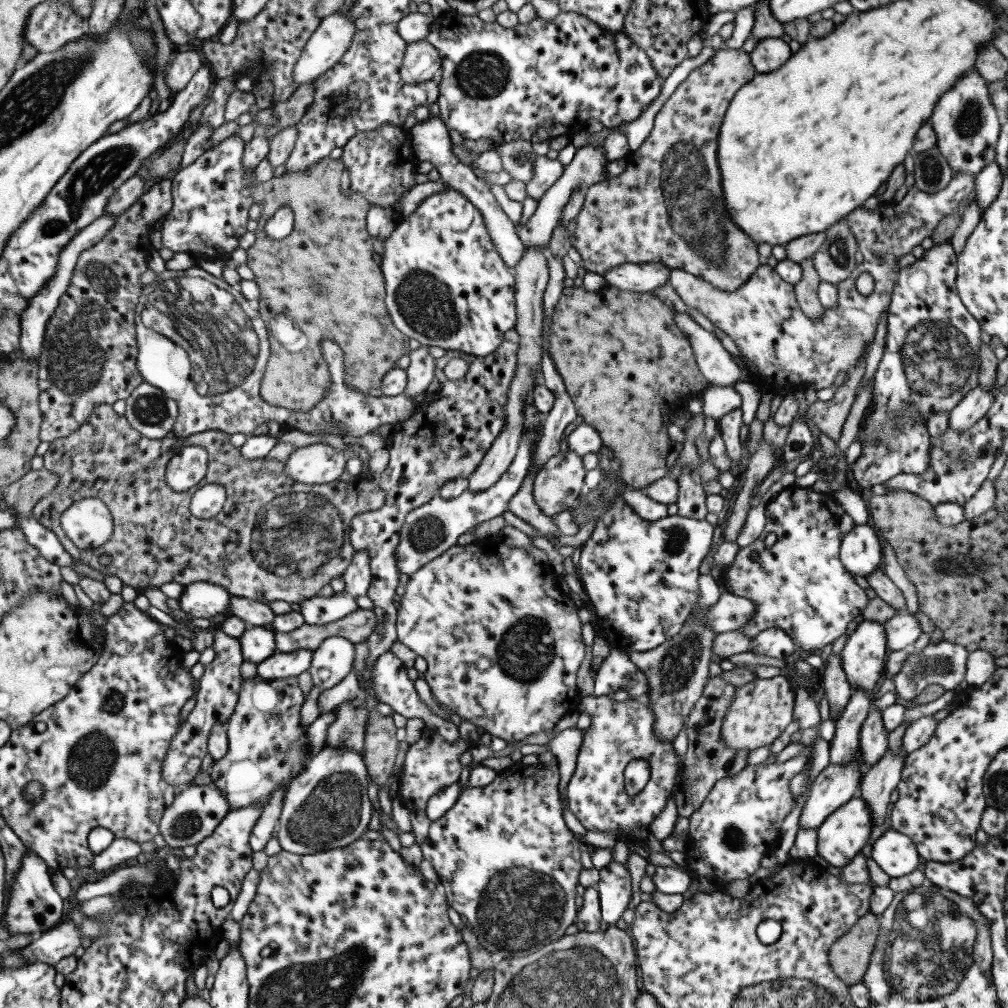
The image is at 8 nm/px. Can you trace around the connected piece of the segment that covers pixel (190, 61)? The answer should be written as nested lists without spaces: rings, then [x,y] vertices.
[[[175,51],[165,73],[166,86],[172,93],[182,90],[203,63],[196,51]]]

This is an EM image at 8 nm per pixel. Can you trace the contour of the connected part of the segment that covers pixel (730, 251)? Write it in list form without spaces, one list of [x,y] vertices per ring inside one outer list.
[[[723,45],[708,61],[692,69],[673,95],[664,100],[654,118],[650,135],[640,148],[628,155],[626,170],[602,184],[592,184],[587,188],[572,239],[586,271],[602,275],[622,264],[660,263],[702,277],[712,287],[726,292],[736,291],[752,277],[761,265],[757,249],[759,243],[734,226],[724,210],[718,166],[718,135],[730,100],[756,75],[749,52]]]

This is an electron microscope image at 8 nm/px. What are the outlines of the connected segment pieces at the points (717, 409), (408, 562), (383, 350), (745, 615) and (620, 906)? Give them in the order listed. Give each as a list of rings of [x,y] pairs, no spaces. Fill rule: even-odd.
[[[711,385],[700,397],[704,401],[704,416],[712,416],[716,420],[732,410],[741,408],[742,396],[732,385]]]
[[[532,428],[523,432],[514,461],[510,464],[507,472],[484,492],[464,491],[460,496],[452,498],[452,500],[444,499],[436,494],[430,502],[426,502],[408,512],[402,524],[402,532],[400,532],[400,544],[396,548],[396,557],[398,557],[398,569],[400,574],[408,574],[411,576],[424,564],[428,564],[434,558],[439,557],[446,552],[451,546],[458,542],[458,537],[466,532],[473,531],[478,524],[492,520],[496,516],[502,515],[508,510],[508,502],[512,496],[520,490],[520,486],[524,483],[526,476],[532,465],[532,459],[535,448],[537,448],[538,440],[540,440],[540,430]]]
[[[330,156],[320,159],[318,163],[314,163],[312,167],[304,169],[302,171],[294,171],[292,173],[286,173],[285,171],[277,172],[274,177],[269,176],[265,179],[256,174],[255,169],[244,170],[244,180],[250,182],[250,192],[254,202],[262,206],[261,217],[257,220],[258,226],[254,231],[256,240],[255,243],[247,250],[247,265],[254,271],[254,281],[259,284],[260,300],[259,311],[260,316],[267,323],[268,337],[271,344],[271,356],[267,361],[265,374],[261,381],[261,388],[259,394],[261,398],[271,406],[283,407],[292,411],[300,411],[302,413],[308,413],[312,408],[315,408],[321,401],[327,398],[330,391],[331,373],[329,365],[323,358],[323,352],[321,351],[321,343],[323,341],[334,342],[341,348],[344,354],[345,363],[345,381],[344,385],[350,385],[355,390],[360,390],[363,394],[367,394],[370,389],[378,389],[381,387],[384,376],[394,369],[394,364],[400,358],[405,355],[408,356],[409,350],[409,338],[404,333],[397,330],[394,327],[394,323],[388,314],[388,310],[385,304],[385,284],[384,275],[382,275],[382,269],[376,260],[374,260],[374,244],[372,243],[372,237],[368,232],[367,226],[367,212],[370,208],[370,204],[360,192],[348,193],[348,188],[351,188],[350,172],[348,168],[341,161],[341,159],[334,159]],[[282,206],[288,206],[292,208],[294,212],[295,222],[294,230],[292,230],[290,236],[283,238],[282,240],[274,240],[266,234],[265,224],[266,221]]]
[[[722,592],[716,604],[704,616],[706,627],[714,629],[716,634],[738,631],[744,624],[748,624],[757,614],[757,605],[754,601]]]
[[[610,861],[600,869],[600,882],[596,884],[601,904],[601,920],[615,925],[626,912],[632,898],[631,875],[627,866]]]

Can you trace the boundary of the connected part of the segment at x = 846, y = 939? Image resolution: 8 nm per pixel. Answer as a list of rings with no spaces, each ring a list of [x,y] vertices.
[[[868,912],[832,946],[830,965],[846,985],[860,983],[864,978],[879,932],[879,916]]]

